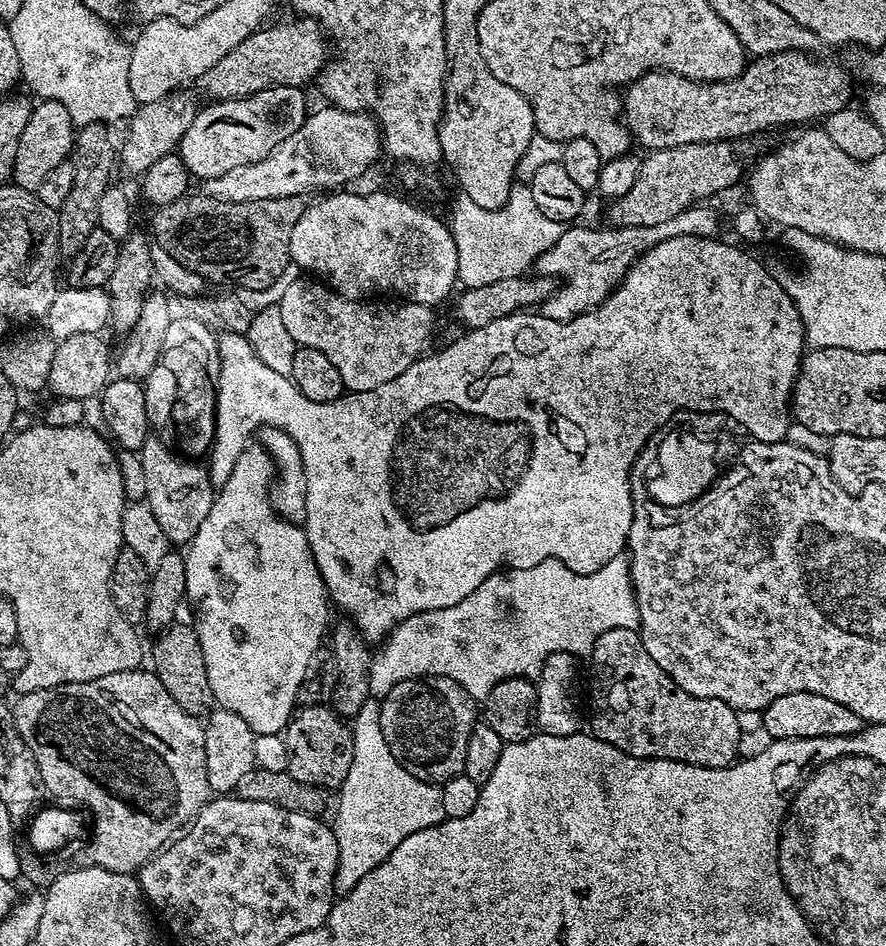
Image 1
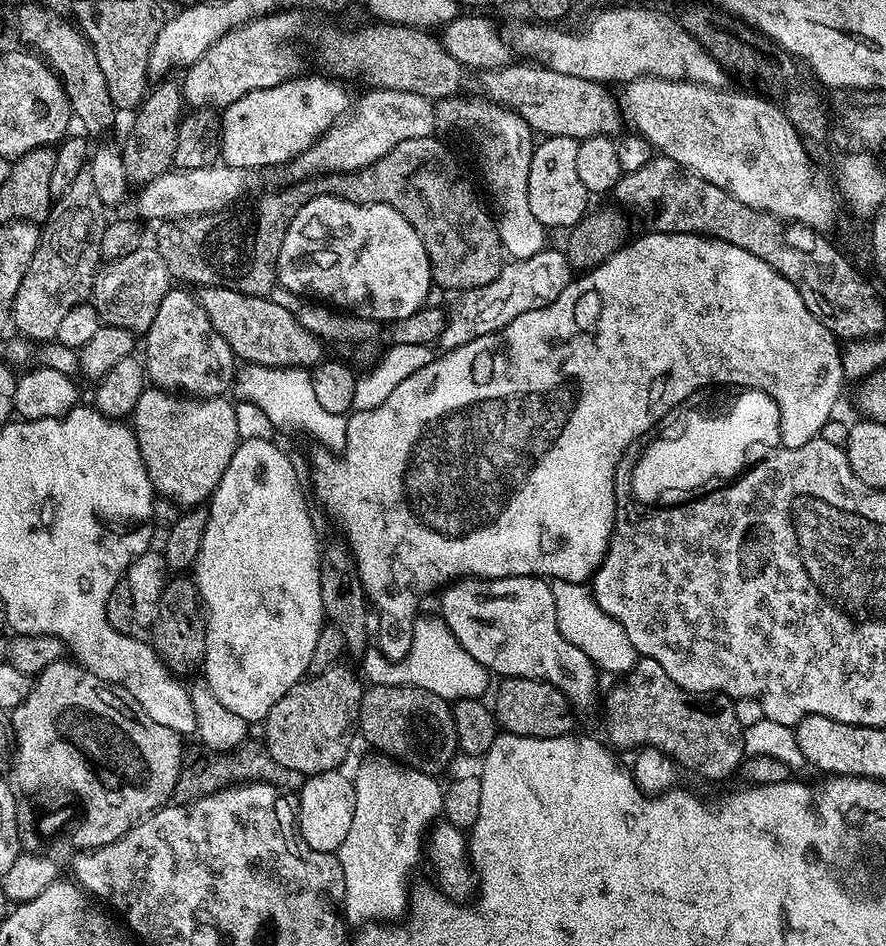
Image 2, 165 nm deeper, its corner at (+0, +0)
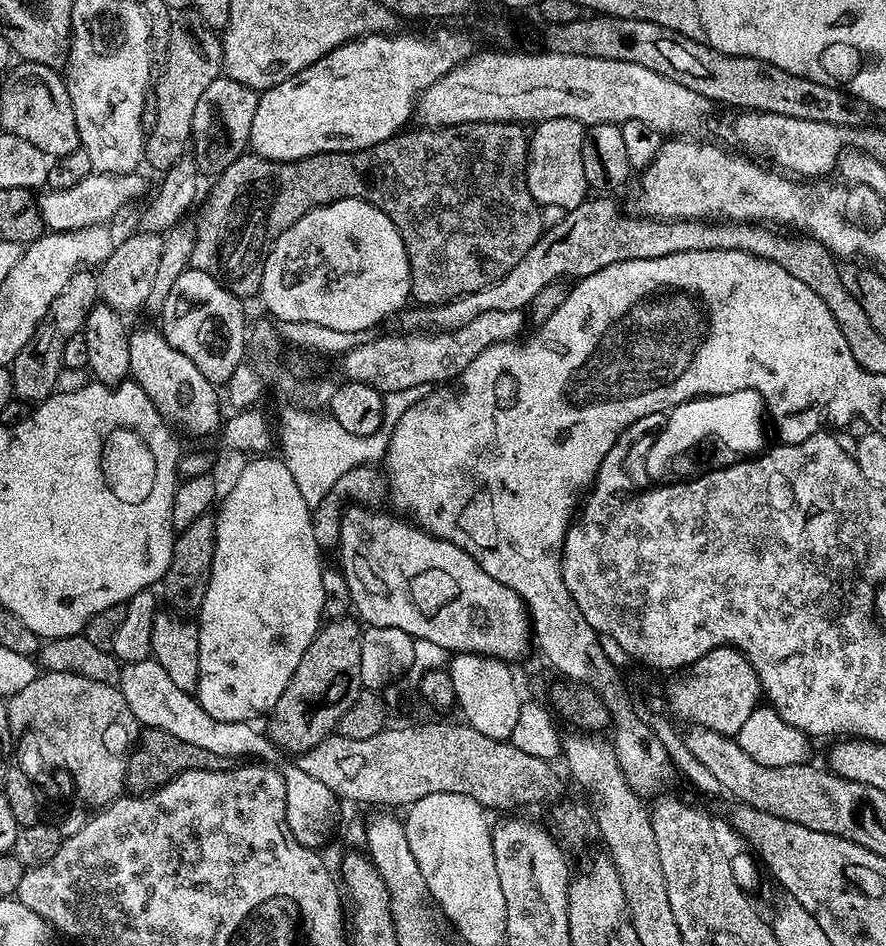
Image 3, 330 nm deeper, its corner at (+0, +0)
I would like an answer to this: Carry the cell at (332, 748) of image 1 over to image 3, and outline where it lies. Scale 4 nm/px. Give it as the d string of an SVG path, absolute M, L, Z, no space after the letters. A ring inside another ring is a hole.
M332 620L329 624L327 621L321 627L306 654L302 654L302 662L298 662L298 670L294 670L286 690L282 690L282 698L278 698L267 717L266 735L281 753L299 754L318 746L318 742L339 729L342 714L360 697L362 628L352 620Z

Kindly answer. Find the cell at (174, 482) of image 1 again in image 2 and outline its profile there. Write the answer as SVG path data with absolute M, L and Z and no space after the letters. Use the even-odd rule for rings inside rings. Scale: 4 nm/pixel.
M148 386L143 389L141 397L138 398L137 404L134 406L130 415L130 426L138 438L138 450L142 450L142 462L146 466L146 474L150 474L150 482L152 487L156 489L161 497L164 496L168 500L173 500L176 504L181 504L181 509L187 510L211 500L212 492L218 486L218 482L222 482L222 474L226 474L226 466L230 466L230 458L234 458L234 450L240 445L242 433L240 433L240 420L236 417L236 408L223 395L208 394L205 400L198 400L202 398L185 398L183 395L177 394L175 391L168 391L166 389Z

